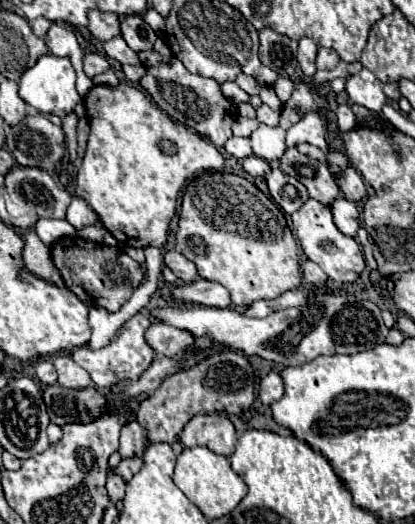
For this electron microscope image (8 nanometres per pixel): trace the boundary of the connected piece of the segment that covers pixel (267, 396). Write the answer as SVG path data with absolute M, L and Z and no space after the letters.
M270 371L262 381L260 381L260 389L258 389L260 401L264 407L270 407L274 401L278 401L284 395L284 385L280 379L278 371Z

